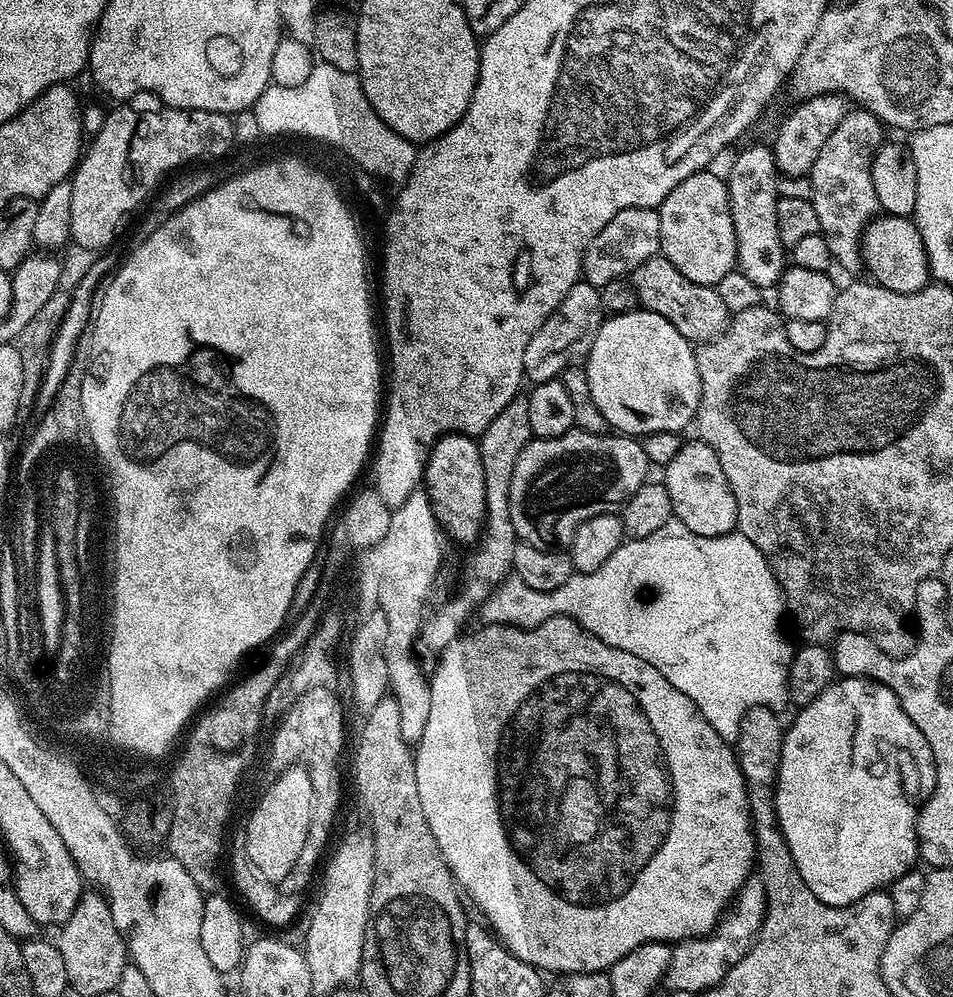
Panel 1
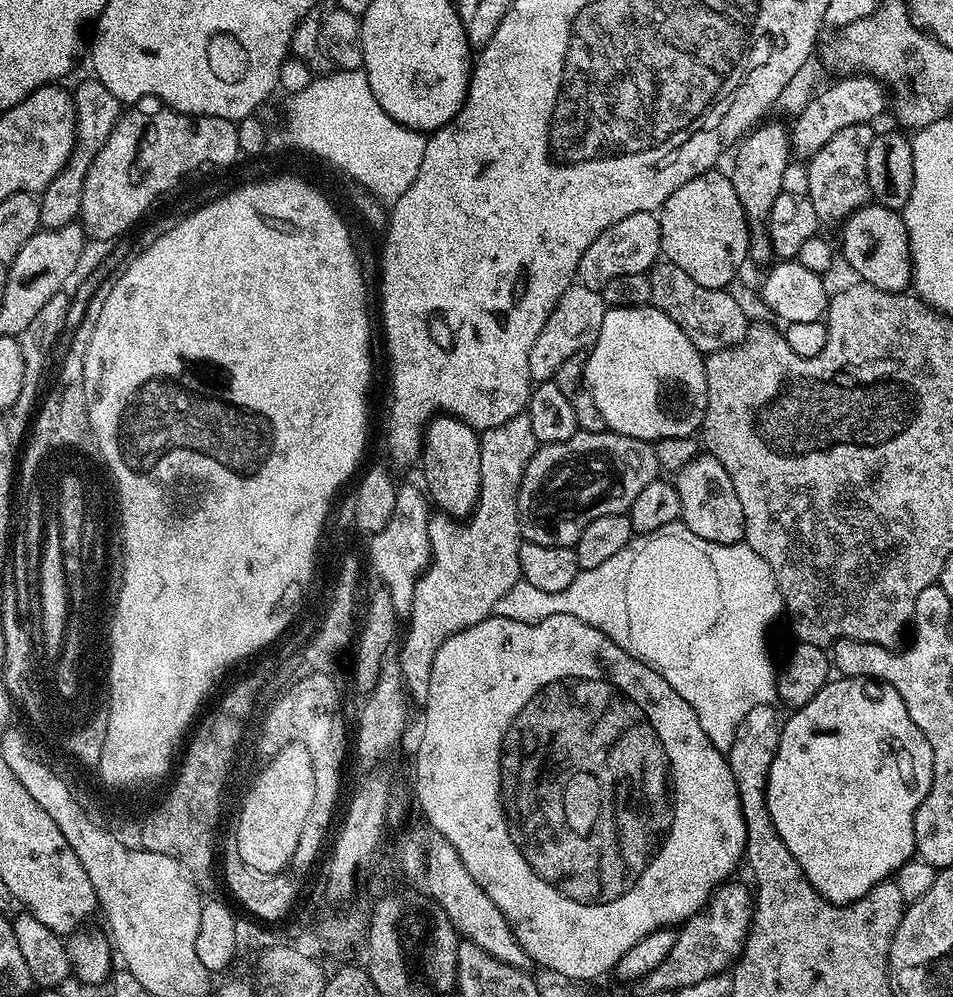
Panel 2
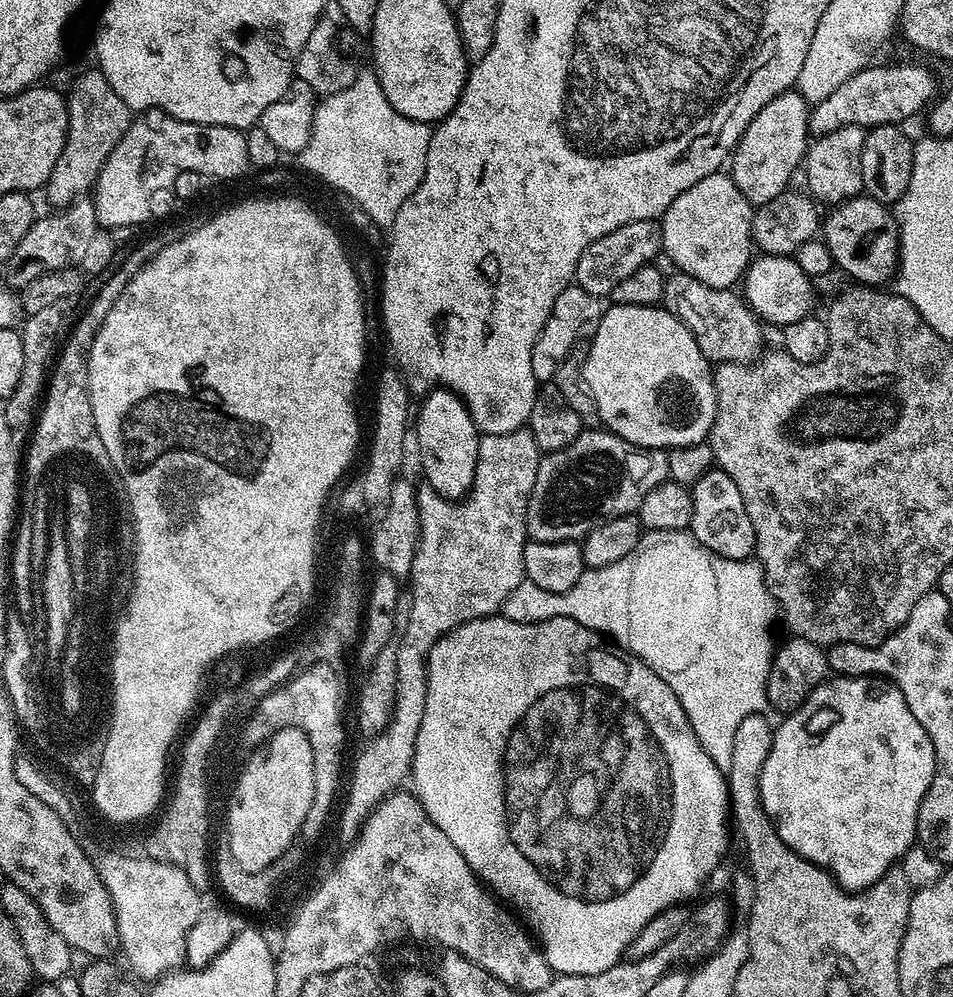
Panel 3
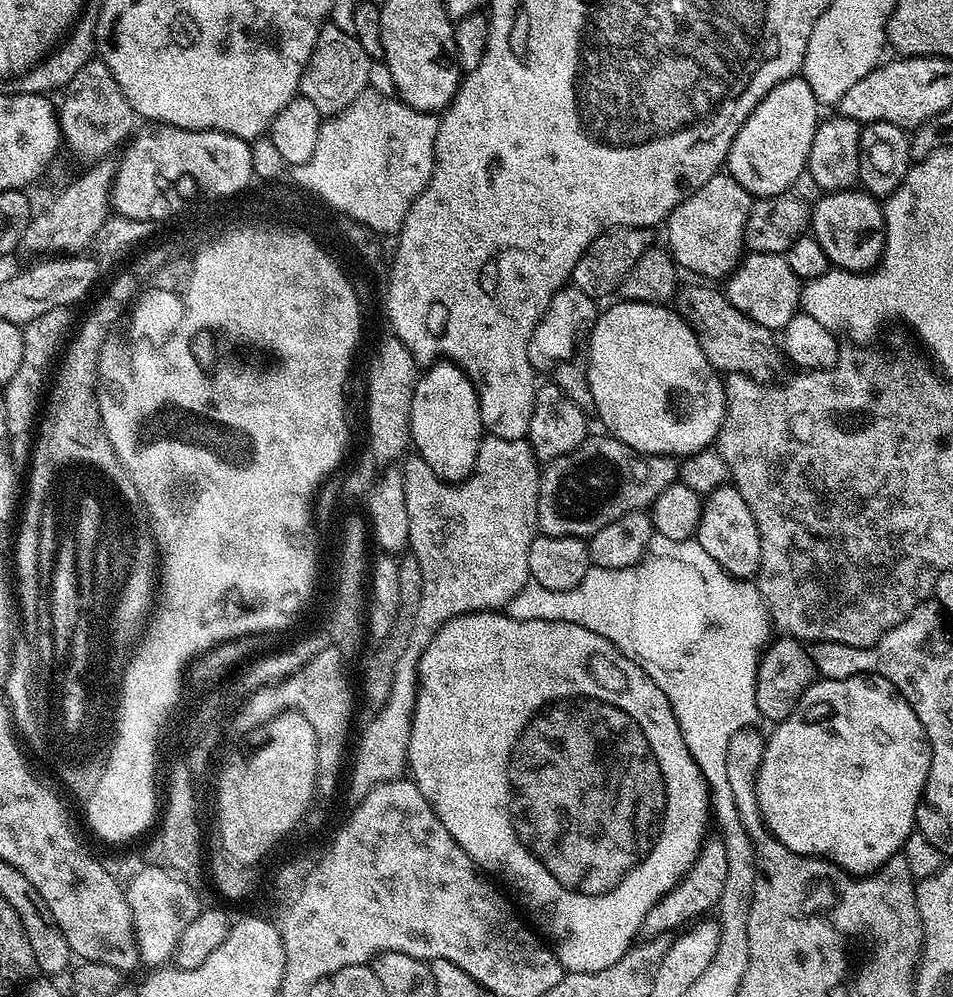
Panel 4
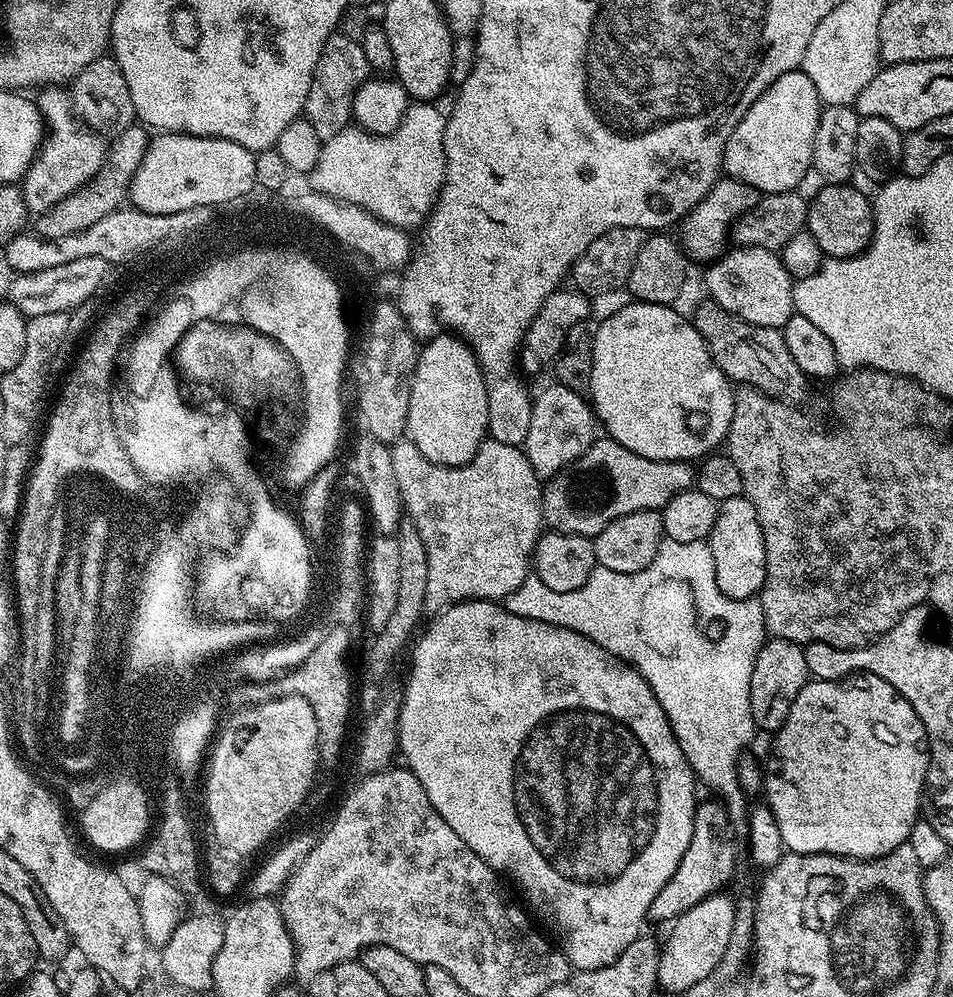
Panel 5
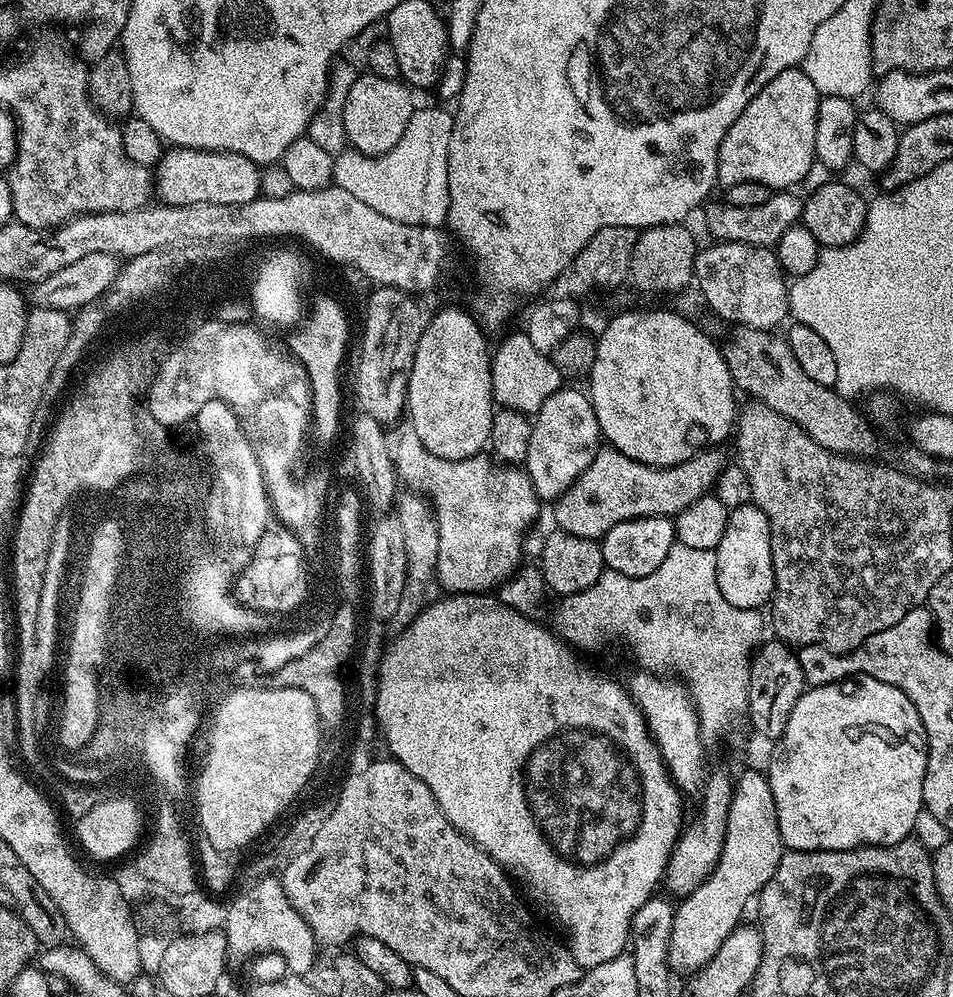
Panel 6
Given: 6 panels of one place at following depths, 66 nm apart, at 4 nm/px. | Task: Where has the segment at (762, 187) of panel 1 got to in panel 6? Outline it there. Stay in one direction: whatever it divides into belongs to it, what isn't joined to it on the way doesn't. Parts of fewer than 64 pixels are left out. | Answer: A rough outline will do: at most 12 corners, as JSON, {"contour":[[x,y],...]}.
{"contour":[[799,67],[770,81],[718,150],[717,181],[799,185],[821,93]]}

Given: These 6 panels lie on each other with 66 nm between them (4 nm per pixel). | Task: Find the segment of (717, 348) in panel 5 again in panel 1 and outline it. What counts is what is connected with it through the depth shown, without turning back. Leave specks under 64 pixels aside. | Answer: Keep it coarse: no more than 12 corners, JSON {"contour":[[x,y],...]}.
{"contour":[[658,255],[632,272],[643,311],[699,346],[730,311],[711,284]]}

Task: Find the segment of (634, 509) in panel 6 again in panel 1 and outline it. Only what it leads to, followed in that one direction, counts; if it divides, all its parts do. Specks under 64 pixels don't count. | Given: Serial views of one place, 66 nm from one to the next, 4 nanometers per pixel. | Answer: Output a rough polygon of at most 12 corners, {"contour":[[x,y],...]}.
{"contour":[[533,438],[510,478],[517,541],[567,549],[619,513],[650,463],[639,439]]}

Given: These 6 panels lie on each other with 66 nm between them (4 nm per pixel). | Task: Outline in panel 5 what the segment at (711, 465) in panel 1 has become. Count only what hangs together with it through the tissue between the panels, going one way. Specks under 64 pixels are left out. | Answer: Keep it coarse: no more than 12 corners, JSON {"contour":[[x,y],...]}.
{"contour":[[742,496],[719,501],[708,535],[718,586],[750,600],[764,587],[766,546]]}

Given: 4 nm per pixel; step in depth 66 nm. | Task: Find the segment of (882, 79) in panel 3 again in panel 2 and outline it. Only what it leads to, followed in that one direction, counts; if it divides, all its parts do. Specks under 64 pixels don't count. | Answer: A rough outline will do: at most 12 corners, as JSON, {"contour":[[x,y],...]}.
{"contour":[[867,74],[809,95],[790,124],[790,152],[810,158],[846,126],[889,107]]}

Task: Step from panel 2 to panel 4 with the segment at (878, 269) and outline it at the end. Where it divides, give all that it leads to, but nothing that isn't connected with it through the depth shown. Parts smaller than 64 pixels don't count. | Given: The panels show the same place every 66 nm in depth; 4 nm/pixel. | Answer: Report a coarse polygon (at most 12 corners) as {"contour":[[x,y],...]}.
{"contour":[[823,193],[810,234],[833,269],[869,271],[884,253],[881,201]]}

